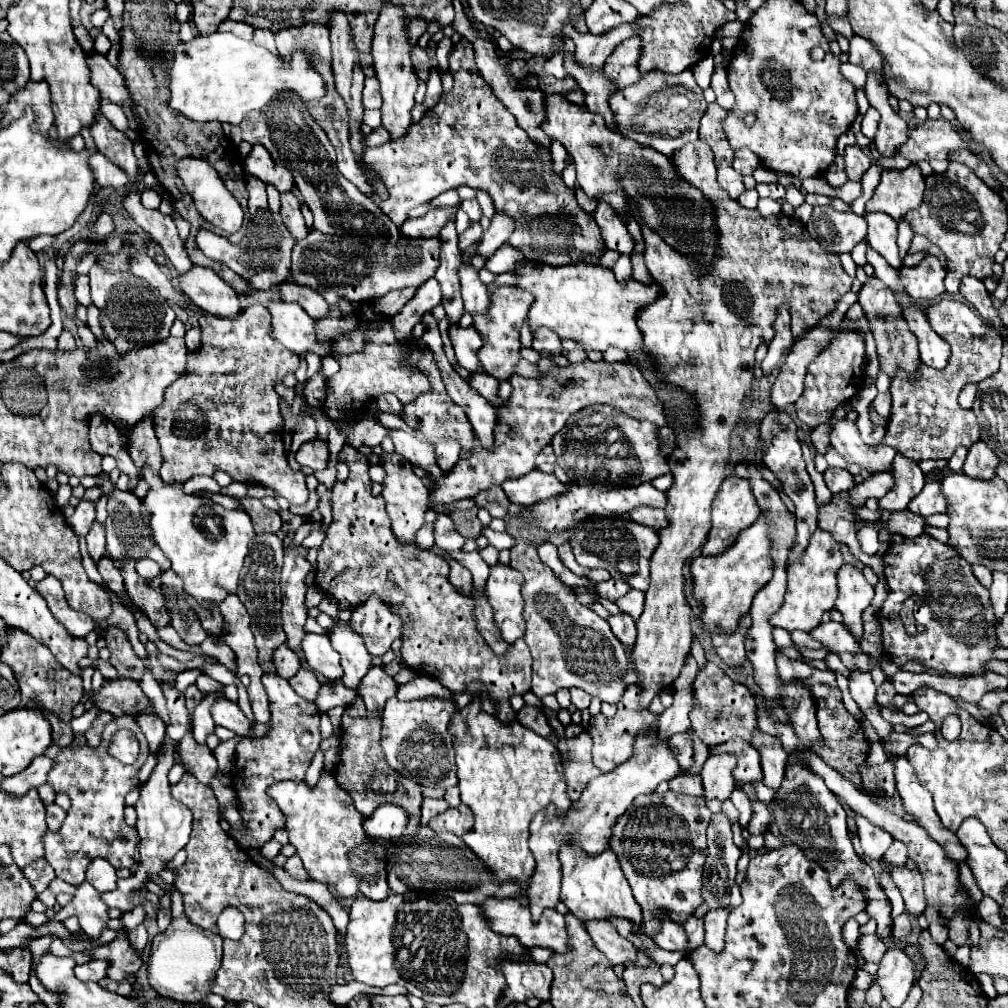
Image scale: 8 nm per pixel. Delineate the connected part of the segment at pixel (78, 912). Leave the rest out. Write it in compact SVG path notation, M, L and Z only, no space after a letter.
M89 882L79 884L71 902L55 916L59 916L59 922L67 920L69 916L75 916L81 924L81 930L91 938L99 938L109 920L105 902L99 898L99 892Z

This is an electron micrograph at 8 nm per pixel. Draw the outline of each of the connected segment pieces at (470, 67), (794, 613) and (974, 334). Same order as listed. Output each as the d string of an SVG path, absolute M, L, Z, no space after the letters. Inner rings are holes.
M463 38L459 44L453 44L453 48L449 52L449 72L455 76L453 92L443 94L439 104L427 110L423 120L413 124L405 138L391 140L383 146L375 146L365 152L365 168L373 176L381 178L389 188L389 198L379 202L381 210L397 226L401 226L407 220L407 212L411 208L419 204L427 204L441 192L465 184L489 192L495 202L495 210L515 220L515 232L509 238L509 244L521 250L527 258L541 260L547 266L561 266L561 264L579 262L583 252L591 252L595 256L603 254L605 246L601 242L601 232L597 222L593 220L593 216L585 214L579 208L575 200L575 192L569 190L563 184L563 180L551 172L551 156L535 154L535 152L531 152L531 156L491 156L491 136L499 136L499 144L503 144L503 148L519 148L519 144L529 142L527 132L523 132L523 128L517 126L513 114L507 112L507 108L491 94L491 88L479 76L477 64L473 60L475 58L473 44L467 38Z
M817 528L815 534L811 536L809 546L805 548L803 556L787 568L789 584L787 584L785 600L783 600L781 608L771 616L769 622L773 626L785 628L789 632L793 632L793 630L811 632L813 628L817 628L821 622L821 616L835 608L835 596L837 596L835 576L841 566L843 566L843 558L839 552L839 542L829 532L823 532Z
M941 300L939 304L927 310L927 318L933 330L947 344L951 344L949 364L943 370L935 370L921 364L915 374L915 382L911 382L911 378L903 370L897 372L897 378L891 384L891 420L883 440L885 444L889 444L891 448L915 462L927 458L949 460L957 446L969 448L979 440L979 426L975 414L971 410L963 410L957 404L957 396L965 384L985 380L987 376L997 372L1001 360L999 334L989 324L985 324L983 318L977 312L973 312L967 304L957 300Z

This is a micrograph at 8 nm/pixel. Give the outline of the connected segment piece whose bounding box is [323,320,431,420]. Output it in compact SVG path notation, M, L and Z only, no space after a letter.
M389 320L381 322L383 326L371 326L365 334L371 338L365 348L357 354L349 356L337 356L337 362L341 364L341 370L327 380L327 398L323 404L323 412L329 418L341 418L341 416L361 416L367 410L367 398L377 398L379 394L391 392L395 394L401 404L413 402L419 394L425 394L431 390L427 376L423 376L419 370L409 368L407 360L403 360L403 348L395 342L393 326Z

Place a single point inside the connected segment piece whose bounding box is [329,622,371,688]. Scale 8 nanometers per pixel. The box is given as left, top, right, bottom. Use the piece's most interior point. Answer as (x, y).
(355, 659)

